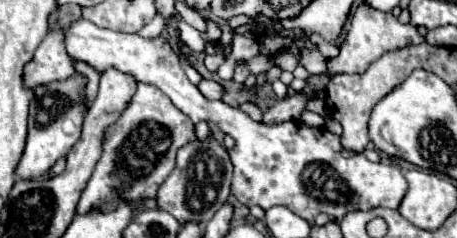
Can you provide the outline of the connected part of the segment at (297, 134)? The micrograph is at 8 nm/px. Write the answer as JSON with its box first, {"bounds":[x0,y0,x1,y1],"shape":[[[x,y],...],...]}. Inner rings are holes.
{"bounds":[65,19,407,221],"shape":[[[79,19],[65,31],[65,41],[67,53],[73,59],[87,61],[97,71],[117,67],[123,73],[131,73],[137,81],[159,87],[193,123],[209,121],[223,133],[231,135],[235,139],[235,147],[229,151],[235,167],[231,195],[247,207],[259,205],[261,209],[269,209],[273,205],[283,205],[307,221],[313,221],[319,213],[329,213],[333,221],[341,221],[345,213],[355,209],[397,209],[407,193],[407,179],[397,165],[371,163],[363,155],[349,159],[343,157],[339,137],[325,127],[307,127],[303,121],[287,121],[279,125],[257,123],[225,101],[209,101],[187,79],[171,45],[161,37],[143,39],[139,35],[117,33],[97,27],[87,19]]]}

